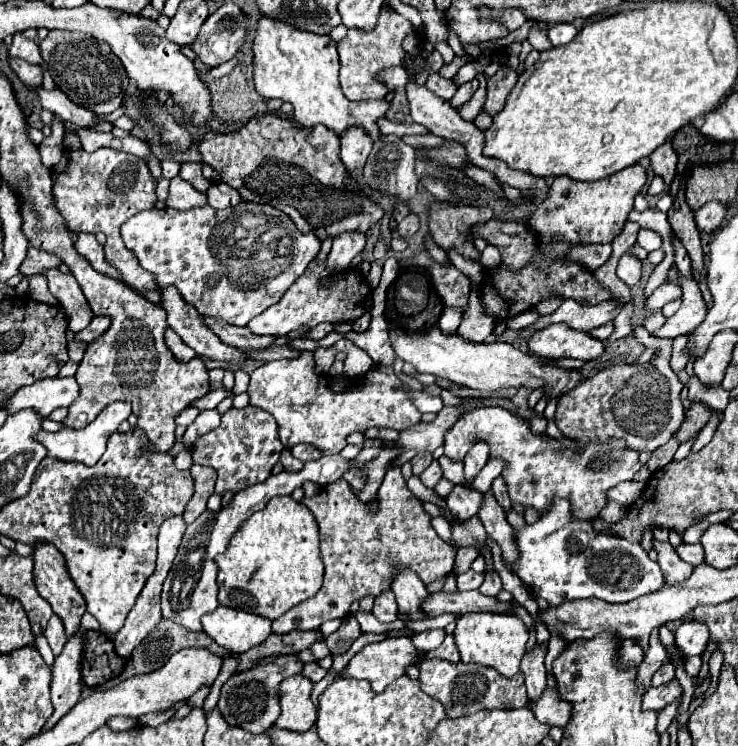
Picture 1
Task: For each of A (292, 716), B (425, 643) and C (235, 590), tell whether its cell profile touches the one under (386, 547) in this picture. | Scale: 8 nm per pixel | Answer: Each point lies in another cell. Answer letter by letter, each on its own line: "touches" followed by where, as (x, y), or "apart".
A: apart
B: apart
C: touches (320, 559)

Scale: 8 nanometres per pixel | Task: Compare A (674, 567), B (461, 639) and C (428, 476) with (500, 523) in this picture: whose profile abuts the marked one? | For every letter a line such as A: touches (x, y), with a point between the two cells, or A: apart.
A: apart
B: apart
C: apart

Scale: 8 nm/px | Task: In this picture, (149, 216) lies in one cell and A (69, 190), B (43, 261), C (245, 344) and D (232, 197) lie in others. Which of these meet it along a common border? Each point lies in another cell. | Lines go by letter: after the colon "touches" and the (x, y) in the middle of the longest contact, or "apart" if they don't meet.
A: touches (132, 252)
B: apart
C: touches (223, 320)
D: touches (225, 207)

